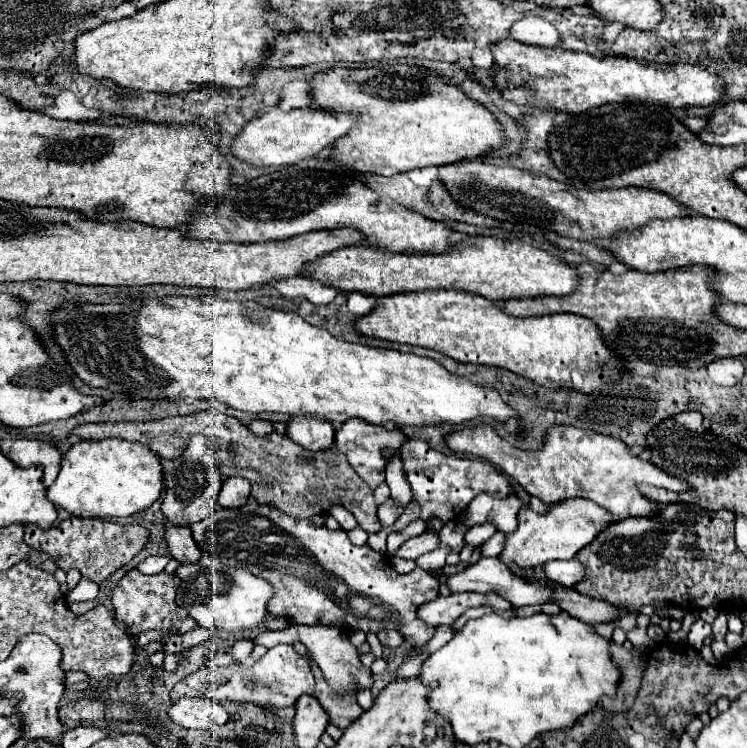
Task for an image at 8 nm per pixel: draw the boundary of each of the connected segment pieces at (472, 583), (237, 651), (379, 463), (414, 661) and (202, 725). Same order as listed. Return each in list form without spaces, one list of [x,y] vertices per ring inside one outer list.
[[[481,557],[475,565],[465,567],[459,573],[453,573],[449,577],[445,577],[445,583],[449,587],[451,593],[459,593],[459,591],[477,591],[477,593],[489,593],[495,591],[497,595],[501,595],[503,599],[511,601],[515,607],[523,607],[523,605],[539,605],[545,601],[551,601],[551,585],[555,585],[549,579],[539,579],[539,581],[527,581],[521,579],[517,575],[511,573],[511,569],[499,559],[499,557]]]
[[[239,639],[235,645],[233,645],[233,661],[235,663],[243,663],[249,659],[253,651],[253,641],[251,639]]]
[[[349,419],[347,423],[341,425],[341,429],[335,433],[335,445],[341,453],[347,455],[349,463],[353,465],[355,471],[359,471],[359,477],[371,487],[375,489],[379,483],[385,481],[385,459],[381,455],[381,451],[385,447],[397,451],[399,445],[405,441],[405,435],[399,429],[387,429],[383,425],[373,425],[373,423],[363,423],[361,419]]]
[[[418,655],[407,658],[399,667],[396,678],[402,680],[417,676],[421,669],[421,665],[428,657],[429,655]]]
[[[183,697],[169,707],[169,717],[185,729],[213,729],[227,723],[229,713],[221,703],[203,697]]]

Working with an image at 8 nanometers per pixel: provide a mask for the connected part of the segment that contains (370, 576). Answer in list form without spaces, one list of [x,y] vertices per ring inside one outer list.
[[[267,507],[267,517],[243,513],[243,509],[217,509],[207,519],[193,523],[189,529],[193,531],[195,543],[211,557],[215,557],[221,565],[247,569],[253,575],[273,583],[277,593],[267,605],[271,617],[285,617],[295,623],[323,621],[323,625],[333,625],[349,631],[381,631],[385,627],[395,627],[413,647],[425,645],[435,635],[435,629],[419,621],[415,613],[419,605],[437,599],[439,581],[419,567],[415,567],[407,575],[399,575],[391,567],[387,555],[373,551],[369,545],[353,545],[343,529],[329,531],[327,527],[315,527],[315,523],[289,517],[275,507]]]

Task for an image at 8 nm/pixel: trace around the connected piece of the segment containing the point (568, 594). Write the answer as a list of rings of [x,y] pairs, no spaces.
[[[555,587],[555,601],[561,607],[561,611],[573,615],[575,619],[595,625],[595,623],[609,623],[615,621],[617,609],[611,607],[609,603],[603,601],[595,601],[589,597],[583,597],[581,593],[577,593],[575,589],[567,589],[567,587]]]

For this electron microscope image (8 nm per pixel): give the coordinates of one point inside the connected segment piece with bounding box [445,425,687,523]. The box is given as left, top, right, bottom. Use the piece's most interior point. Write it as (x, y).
(573, 462)

